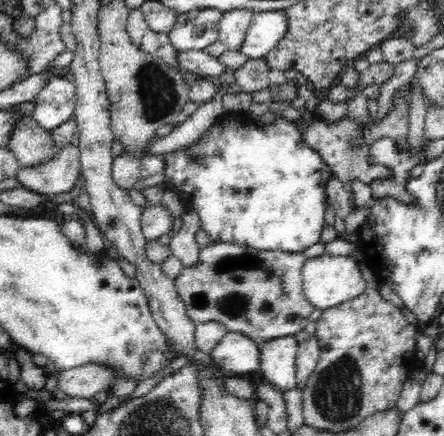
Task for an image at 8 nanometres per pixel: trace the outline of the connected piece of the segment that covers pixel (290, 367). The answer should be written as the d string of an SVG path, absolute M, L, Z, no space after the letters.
M294 335L265 342L258 344L260 351L258 370L262 372L263 381L270 382L283 391L296 388L296 357L299 344Z

